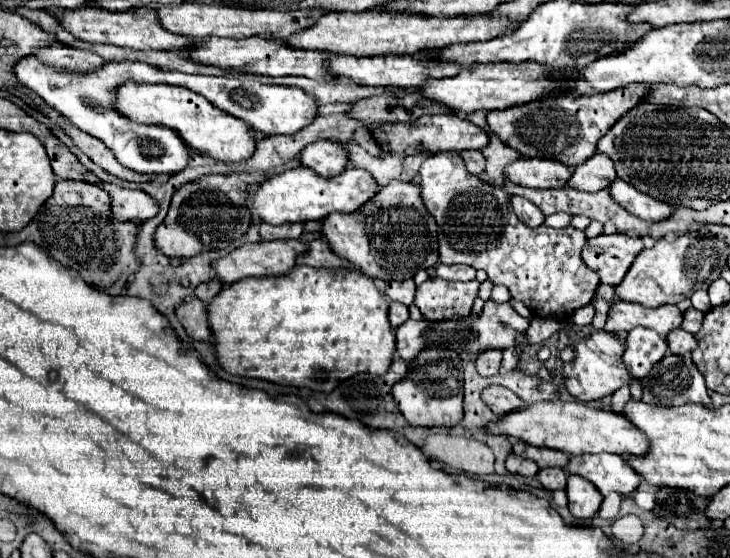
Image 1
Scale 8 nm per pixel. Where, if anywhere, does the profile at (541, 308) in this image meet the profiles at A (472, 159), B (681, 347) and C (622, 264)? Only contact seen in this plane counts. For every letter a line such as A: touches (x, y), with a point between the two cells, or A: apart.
A: touches (465, 165)
B: apart
C: touches (586, 264)

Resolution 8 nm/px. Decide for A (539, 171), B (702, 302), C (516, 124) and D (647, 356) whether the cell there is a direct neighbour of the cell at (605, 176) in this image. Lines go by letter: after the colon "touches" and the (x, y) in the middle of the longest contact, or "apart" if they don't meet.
A: touches (569, 178)
B: apart
C: touches (585, 160)
D: apart

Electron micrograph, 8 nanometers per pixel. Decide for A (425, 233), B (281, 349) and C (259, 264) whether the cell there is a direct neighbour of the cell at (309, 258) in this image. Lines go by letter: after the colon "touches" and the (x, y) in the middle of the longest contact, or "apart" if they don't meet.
A: touches (336, 253)
B: touches (324, 267)
C: touches (299, 254)

